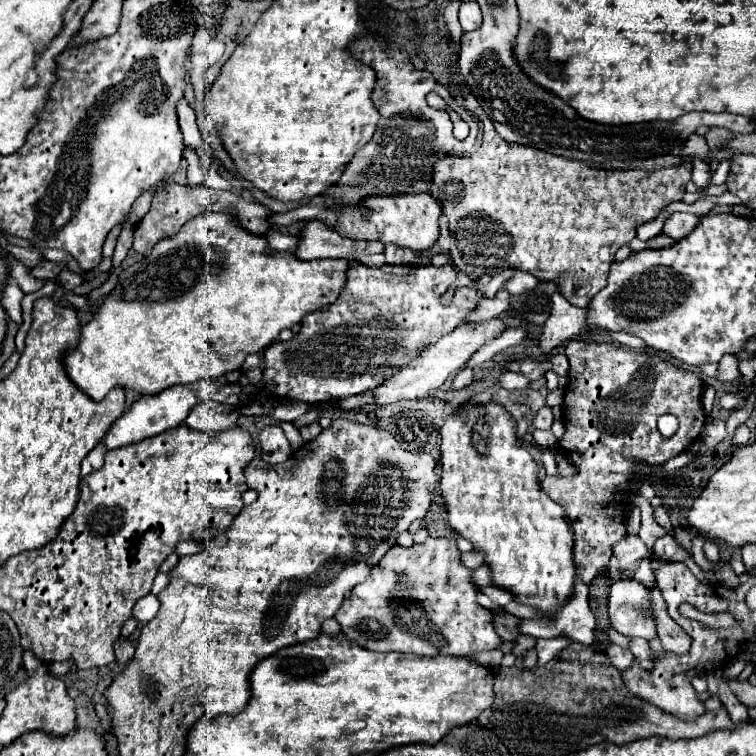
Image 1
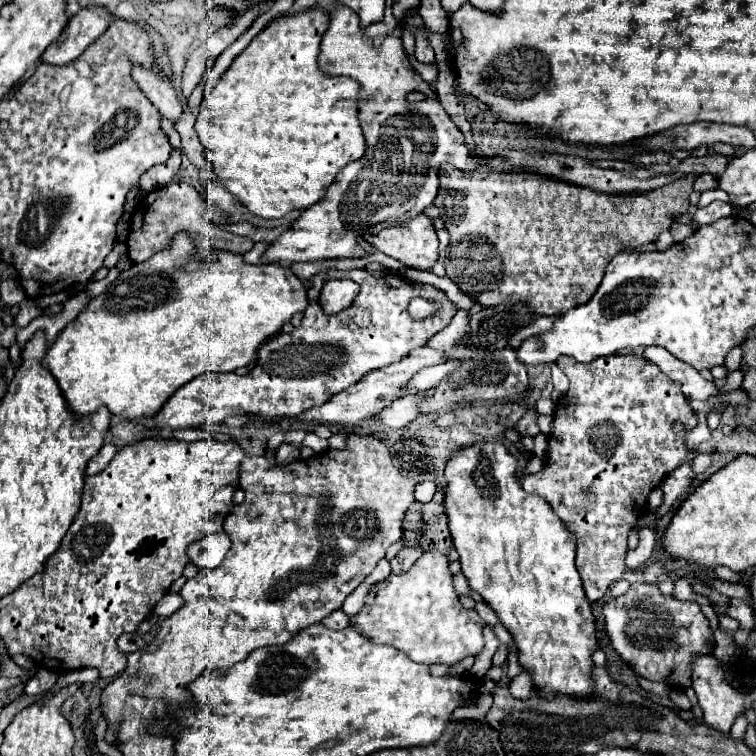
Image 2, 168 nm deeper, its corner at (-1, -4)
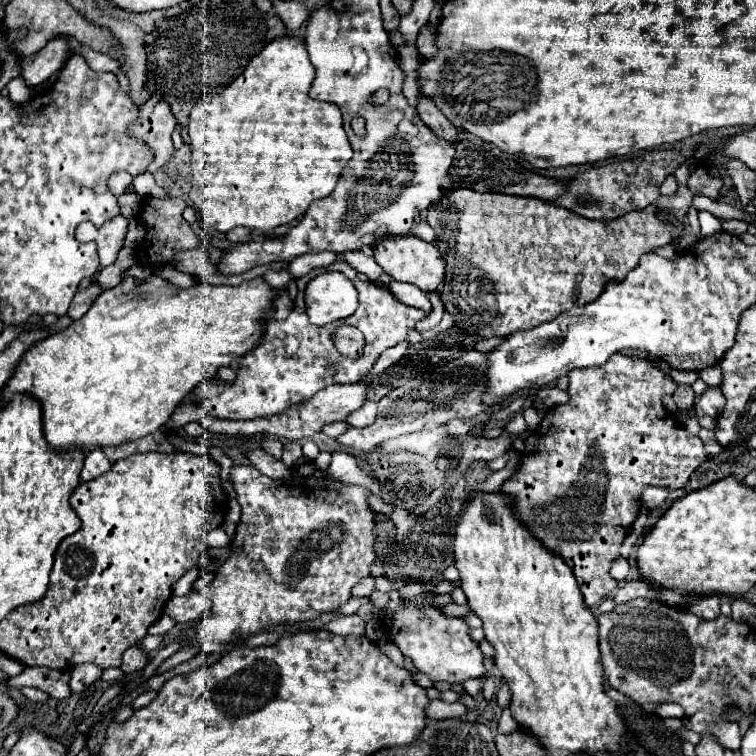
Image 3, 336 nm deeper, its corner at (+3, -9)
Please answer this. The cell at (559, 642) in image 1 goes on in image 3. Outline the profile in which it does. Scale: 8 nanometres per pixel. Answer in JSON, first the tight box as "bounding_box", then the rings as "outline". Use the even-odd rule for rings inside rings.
{"bounding_box":[499,707,517,733],"outline":[[[505,707],[505,709],[503,709],[503,715],[501,715],[501,719],[499,719],[499,731],[501,731],[501,733],[511,733],[515,727],[517,727],[517,721],[513,719],[511,707]]]}

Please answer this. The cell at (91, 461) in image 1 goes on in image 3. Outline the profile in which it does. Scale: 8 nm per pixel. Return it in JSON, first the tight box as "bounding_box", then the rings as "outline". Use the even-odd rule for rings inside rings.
{"bounding_box":[81,449,111,481],"outline":[[[93,449],[85,457],[85,463],[81,469],[81,481],[91,481],[101,473],[105,473],[109,467],[111,467],[111,461],[107,459],[107,455],[101,449]]]}

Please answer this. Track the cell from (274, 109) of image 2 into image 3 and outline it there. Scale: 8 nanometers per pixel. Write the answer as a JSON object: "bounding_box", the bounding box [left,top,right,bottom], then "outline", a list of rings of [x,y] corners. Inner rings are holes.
{"bounding_box":[189,37,353,231],"outline":[[[277,37],[275,41],[271,41],[269,45],[265,45],[265,49],[261,49],[251,61],[249,65],[243,69],[243,73],[231,81],[229,85],[225,85],[219,93],[207,93],[203,95],[197,103],[195,103],[195,109],[191,111],[191,117],[189,117],[189,137],[191,137],[191,145],[193,145],[193,159],[191,159],[191,173],[193,173],[193,189],[191,189],[191,199],[195,203],[195,207],[199,209],[199,215],[201,215],[201,221],[217,231],[229,231],[233,227],[249,227],[249,229],[259,229],[259,231],[271,231],[273,227],[279,227],[279,225],[285,225],[293,219],[299,219],[303,217],[305,209],[309,207],[311,201],[315,199],[321,199],[321,197],[327,197],[335,185],[337,185],[337,179],[341,175],[341,169],[345,167],[345,163],[353,157],[353,149],[349,145],[349,139],[345,135],[345,129],[343,129],[343,115],[339,111],[339,107],[335,103],[329,103],[329,101],[317,101],[317,99],[311,99],[309,97],[309,89],[311,89],[311,83],[315,79],[315,69],[307,57],[307,47],[305,47],[305,39],[303,37]]]}

